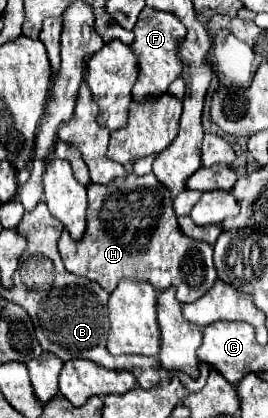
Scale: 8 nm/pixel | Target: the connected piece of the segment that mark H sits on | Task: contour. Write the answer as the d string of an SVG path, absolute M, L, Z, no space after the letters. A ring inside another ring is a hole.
M129 174L127 178L113 180L109 184L89 184L89 206L87 206L87 232L81 240L71 240L69 232L63 230L59 238L59 254L63 258L63 264L69 272L77 276L91 278L101 284L107 292L113 292L121 278L141 278L153 284L155 290L165 290L169 286L175 286L179 290L179 302L187 304L197 298L201 298L217 280L215 264L213 264L213 246L201 240L187 238L179 224L177 214L173 210L173 200L169 190L155 178L155 174L135 176ZM119 188L135 188L129 194L119 194Z

